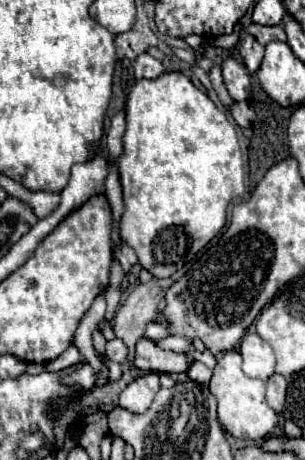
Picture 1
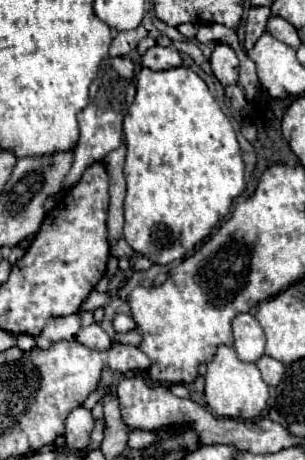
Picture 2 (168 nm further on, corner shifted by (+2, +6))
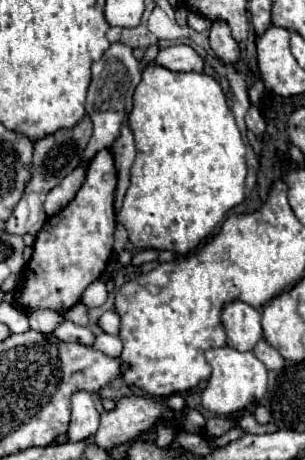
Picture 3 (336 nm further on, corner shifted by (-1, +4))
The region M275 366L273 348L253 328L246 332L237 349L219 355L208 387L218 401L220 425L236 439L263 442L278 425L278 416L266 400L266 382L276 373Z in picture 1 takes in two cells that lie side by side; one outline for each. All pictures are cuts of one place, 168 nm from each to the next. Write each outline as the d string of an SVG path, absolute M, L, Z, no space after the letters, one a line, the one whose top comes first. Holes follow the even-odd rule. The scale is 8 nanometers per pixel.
M251 328L246 332L237 350L243 359L243 373L248 377L267 382L276 373L276 356L273 348L257 335L255 329Z
M237 349L219 355L208 387L218 401L218 421L227 433L240 440L263 442L272 436L278 416L266 400L266 382L243 373L243 359Z

